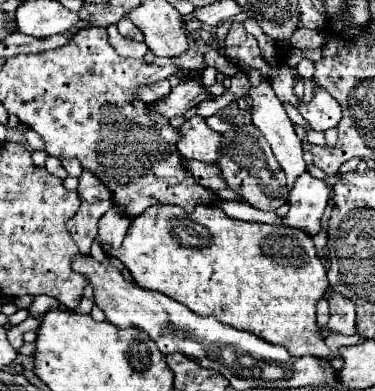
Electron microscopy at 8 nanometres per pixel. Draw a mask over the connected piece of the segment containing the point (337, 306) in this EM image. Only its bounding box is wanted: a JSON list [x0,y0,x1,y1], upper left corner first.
[327,287,355,335]

